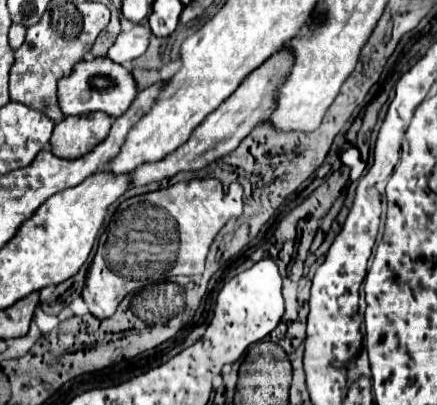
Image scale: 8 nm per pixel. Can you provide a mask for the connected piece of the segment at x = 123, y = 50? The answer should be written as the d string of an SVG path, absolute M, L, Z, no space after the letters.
M137 24L129 32L121 32L115 40L115 44L109 48L109 58L117 64L129 64L133 58L139 58L145 54L151 38L151 30L147 24Z

